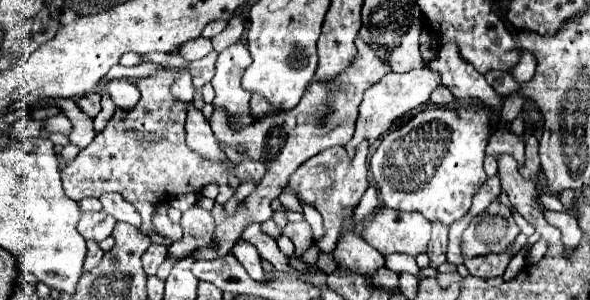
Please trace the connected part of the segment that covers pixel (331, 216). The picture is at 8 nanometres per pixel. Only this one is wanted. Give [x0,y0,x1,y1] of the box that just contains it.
[288,141,368,253]

